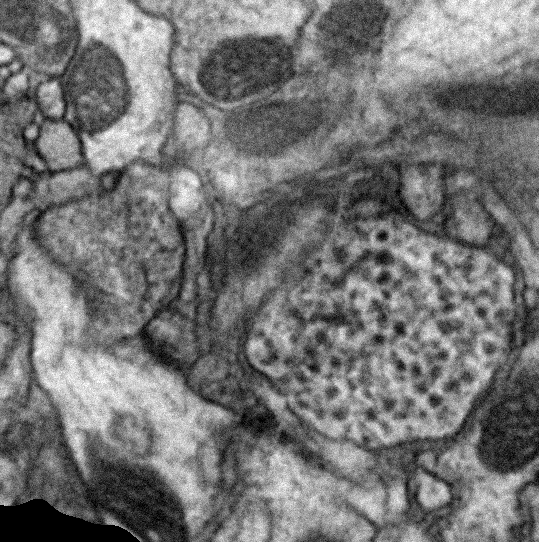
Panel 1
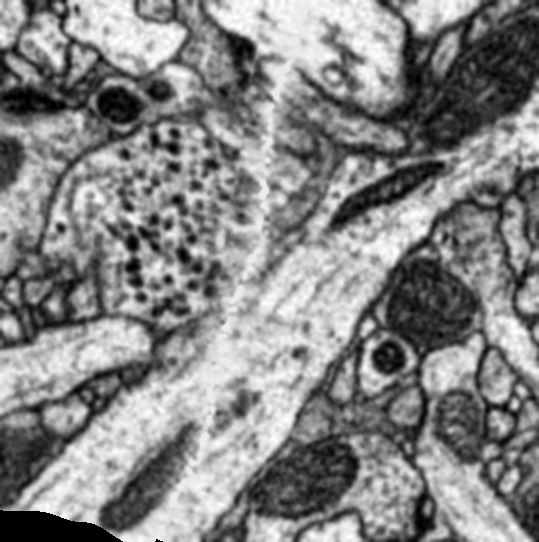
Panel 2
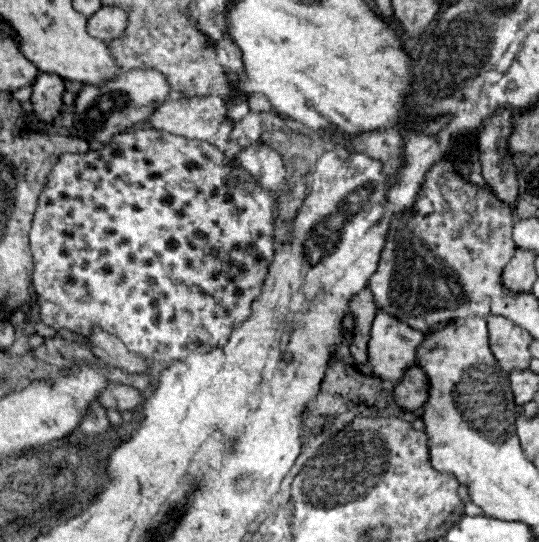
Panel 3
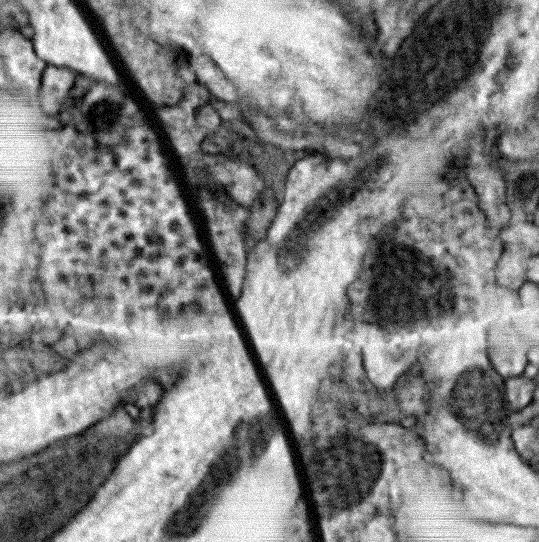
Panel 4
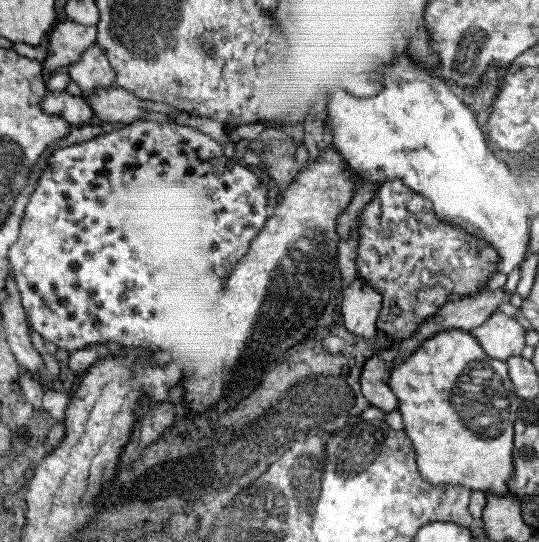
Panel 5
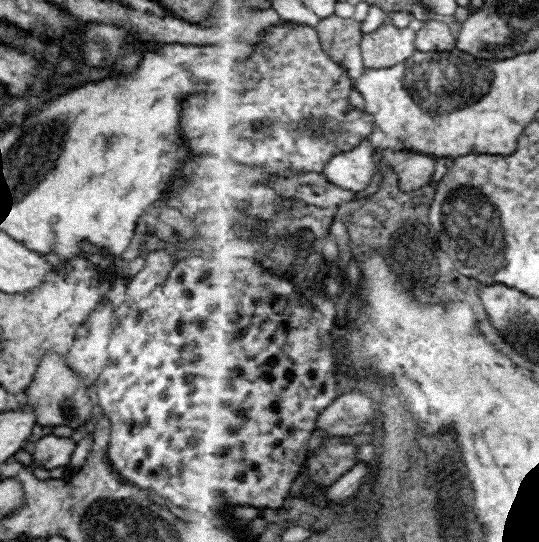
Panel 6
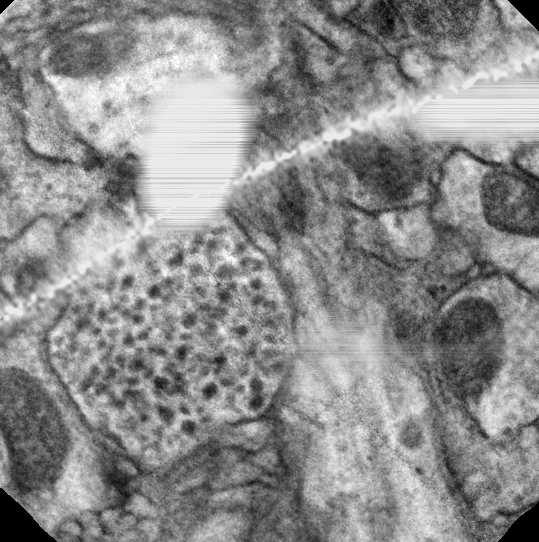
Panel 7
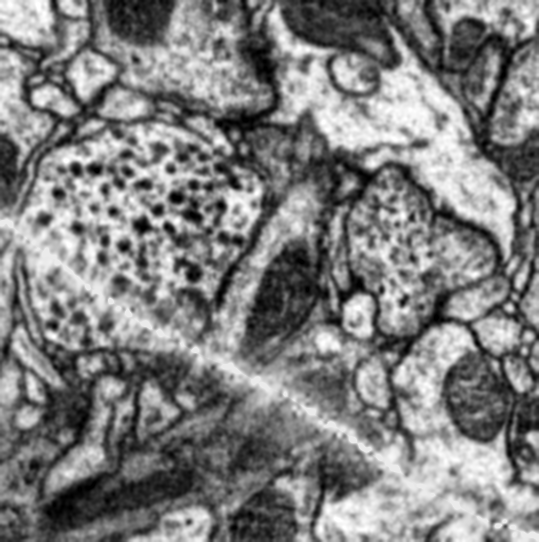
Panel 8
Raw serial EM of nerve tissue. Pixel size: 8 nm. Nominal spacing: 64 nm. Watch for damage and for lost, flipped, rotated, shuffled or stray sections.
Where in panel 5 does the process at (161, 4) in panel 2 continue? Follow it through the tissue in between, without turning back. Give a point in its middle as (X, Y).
(70, 41)

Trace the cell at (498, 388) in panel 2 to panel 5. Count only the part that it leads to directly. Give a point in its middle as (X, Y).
(503, 337)

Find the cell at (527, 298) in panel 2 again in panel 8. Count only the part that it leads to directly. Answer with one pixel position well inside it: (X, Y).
(478, 300)

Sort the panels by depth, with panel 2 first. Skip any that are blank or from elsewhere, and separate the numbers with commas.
2, 4, 3, 7, 6, 1, 8, 5

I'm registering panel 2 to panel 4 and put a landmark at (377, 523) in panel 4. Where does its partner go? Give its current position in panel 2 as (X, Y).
(343, 527)

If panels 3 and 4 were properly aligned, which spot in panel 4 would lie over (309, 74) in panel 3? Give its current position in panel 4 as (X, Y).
(283, 83)

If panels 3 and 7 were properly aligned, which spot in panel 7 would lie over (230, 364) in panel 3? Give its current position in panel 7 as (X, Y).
(316, 361)

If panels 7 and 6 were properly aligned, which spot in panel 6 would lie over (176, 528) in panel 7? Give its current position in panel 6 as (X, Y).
(319, 538)

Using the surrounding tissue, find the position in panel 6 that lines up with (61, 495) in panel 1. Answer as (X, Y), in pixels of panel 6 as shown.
(37, 79)

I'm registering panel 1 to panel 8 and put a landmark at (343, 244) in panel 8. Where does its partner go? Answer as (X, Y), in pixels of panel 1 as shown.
(186, 272)

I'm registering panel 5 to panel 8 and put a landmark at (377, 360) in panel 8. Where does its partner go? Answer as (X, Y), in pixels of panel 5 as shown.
(384, 364)

